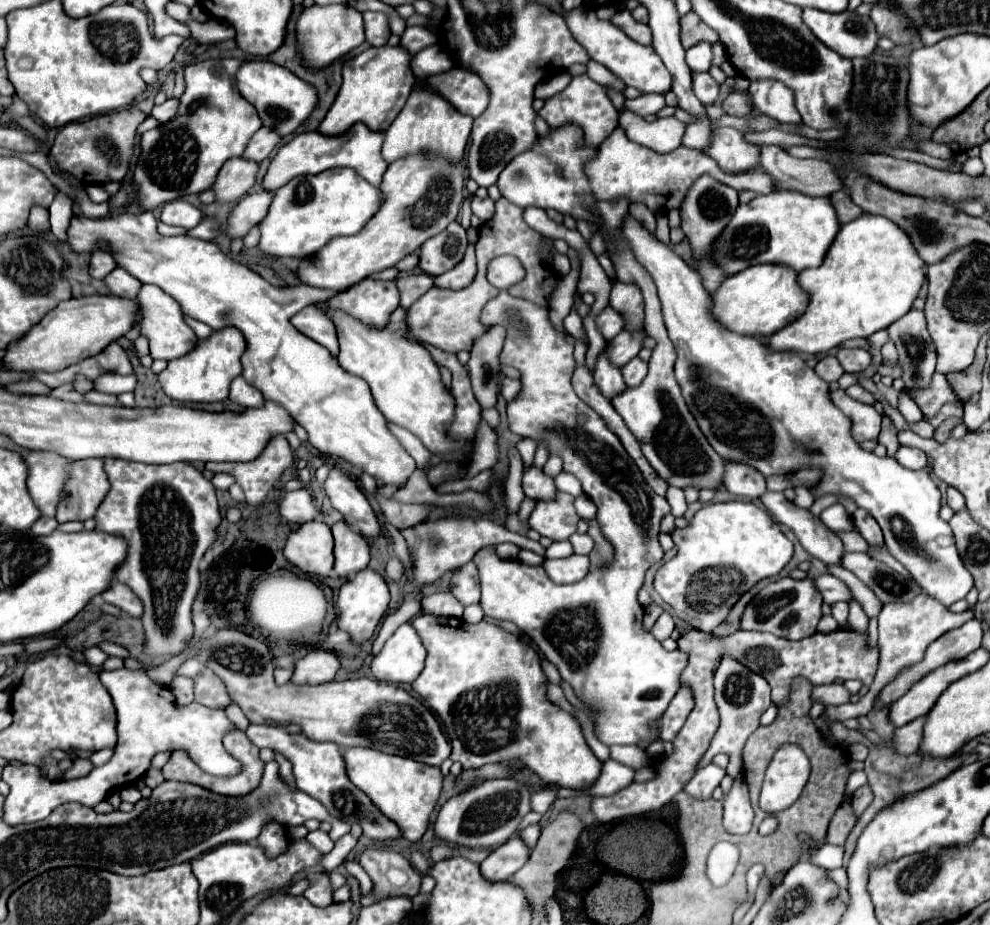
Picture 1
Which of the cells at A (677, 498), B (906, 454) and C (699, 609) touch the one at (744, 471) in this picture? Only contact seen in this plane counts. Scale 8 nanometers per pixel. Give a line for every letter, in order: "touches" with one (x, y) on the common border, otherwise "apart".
A: apart
B: apart
C: touches (745, 499)

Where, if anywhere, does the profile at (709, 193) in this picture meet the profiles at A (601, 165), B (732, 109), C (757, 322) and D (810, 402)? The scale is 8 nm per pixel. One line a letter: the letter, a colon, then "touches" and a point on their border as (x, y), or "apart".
A: touches (709, 176)
B: apart
C: touches (718, 286)
D: touches (702, 280)

